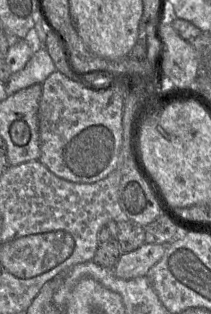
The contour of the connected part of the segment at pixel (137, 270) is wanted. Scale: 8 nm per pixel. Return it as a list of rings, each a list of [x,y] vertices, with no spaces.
[[[145,243],[138,249],[121,254],[113,267],[116,277],[124,280],[146,276],[164,255],[168,245]]]

